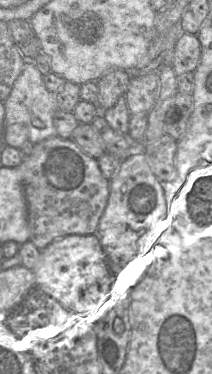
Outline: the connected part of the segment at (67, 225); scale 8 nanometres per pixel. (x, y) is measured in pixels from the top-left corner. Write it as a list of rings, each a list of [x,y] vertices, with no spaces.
[[[58,136],[34,145],[31,155],[19,166],[28,207],[31,242],[43,252],[54,241],[70,235],[96,236],[99,221],[110,195],[110,181],[102,174],[98,161],[86,154],[72,139]]]

